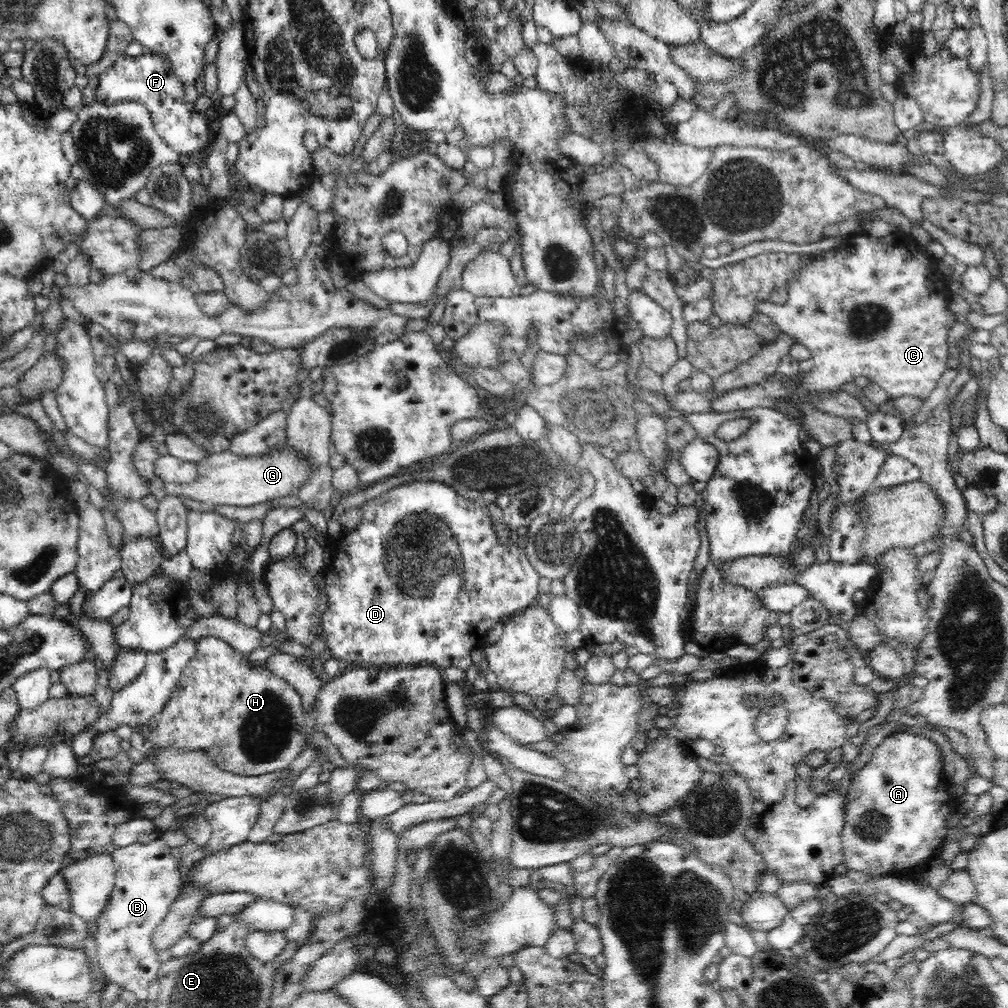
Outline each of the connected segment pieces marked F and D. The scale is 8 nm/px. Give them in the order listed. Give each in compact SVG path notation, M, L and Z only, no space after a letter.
M146 52L136 58L119 56L99 74L94 90L96 99L103 103L132 101L143 104L150 111L158 137L178 154L193 154L210 142L206 113L196 111L195 104L186 101L184 85L176 77L168 57Z
M416 482L408 485L398 485L378 497L362 504L362 519L356 526L356 530L343 533L339 537L333 549L332 558L324 569L324 584L328 600L328 610L321 616L322 627L327 648L331 650L333 658L336 658L343 666L371 666L372 668L398 667L414 665L418 662L430 662L441 670L454 667L465 672L472 659L472 650L485 644L488 630L493 628L501 618L509 615L517 615L524 612L528 606L538 600L539 574L528 560L525 549L518 547L514 542L500 544L496 528L492 523L492 516L488 511L487 503L479 503L468 500L446 484L440 482Z

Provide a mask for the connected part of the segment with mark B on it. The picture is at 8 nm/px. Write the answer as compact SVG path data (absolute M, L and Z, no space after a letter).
M157 829L137 842L117 848L113 853L115 886L108 904L98 916L96 938L98 963L107 982L132 991L138 1000L146 1000L148 986L157 978L161 961L153 946L152 933L168 914L171 904L183 888L180 863Z

